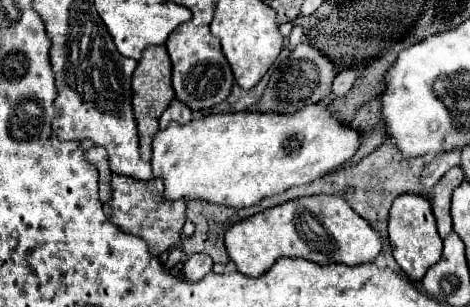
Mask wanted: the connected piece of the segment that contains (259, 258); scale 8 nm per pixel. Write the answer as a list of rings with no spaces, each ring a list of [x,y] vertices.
[[[304,196],[274,208],[262,210],[238,224],[232,224],[224,236],[228,258],[234,260],[238,272],[246,276],[262,276],[276,258],[306,258],[318,264],[344,262],[348,266],[376,260],[382,240],[370,224],[358,216],[342,196]]]

